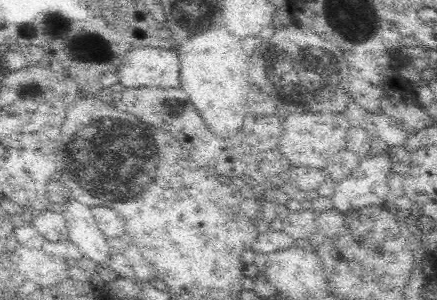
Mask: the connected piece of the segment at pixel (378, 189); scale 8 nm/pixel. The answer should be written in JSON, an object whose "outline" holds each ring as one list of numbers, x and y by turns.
{"outline":[[378,155,362,161,366,171,352,171,340,185,336,185,331,202,338,211,345,213,366,206,389,206,388,181,392,172,378,171,378,167,388,167,390,159,384,159,382,165,376,157]]}

